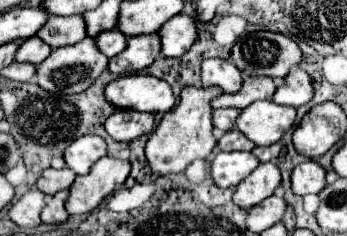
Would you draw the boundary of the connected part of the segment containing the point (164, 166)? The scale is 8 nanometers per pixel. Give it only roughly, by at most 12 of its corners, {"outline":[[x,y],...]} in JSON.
{"outline":[[218,86],[180,92],[146,142],[156,174],[206,158]]}

